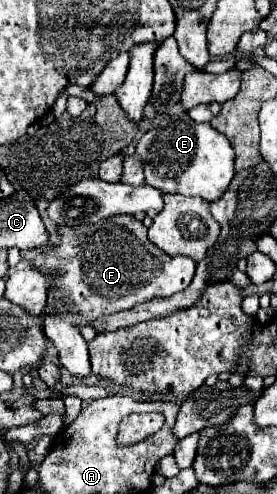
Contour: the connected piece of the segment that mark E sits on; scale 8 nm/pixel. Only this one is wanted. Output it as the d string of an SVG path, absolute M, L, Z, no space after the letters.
M181 114L175 120L165 120L165 124L167 126L159 126L157 136L151 138L157 142L143 142L143 136L137 142L135 154L143 162L145 184L161 190L163 194L199 196L207 202L219 200L225 188L229 188L231 172L235 172L235 152L229 140L209 124L195 124L187 114Z

